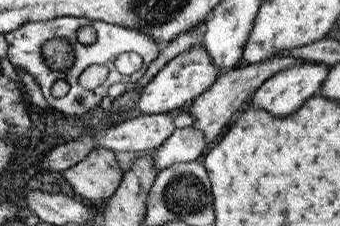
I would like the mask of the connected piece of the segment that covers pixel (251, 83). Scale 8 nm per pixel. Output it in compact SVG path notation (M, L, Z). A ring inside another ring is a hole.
M278 56L273 59L266 59L255 65L249 64L247 67L223 71L211 87L208 87L204 93L200 94L183 109L194 118L194 123L192 123L191 127L195 127L196 130L204 134L204 143L214 141L218 134L224 131L225 127L239 114L240 107L244 105L244 101L251 97L256 88L264 83L264 80L272 77L276 72L284 70L284 68L301 65L302 63L308 62L304 59Z

